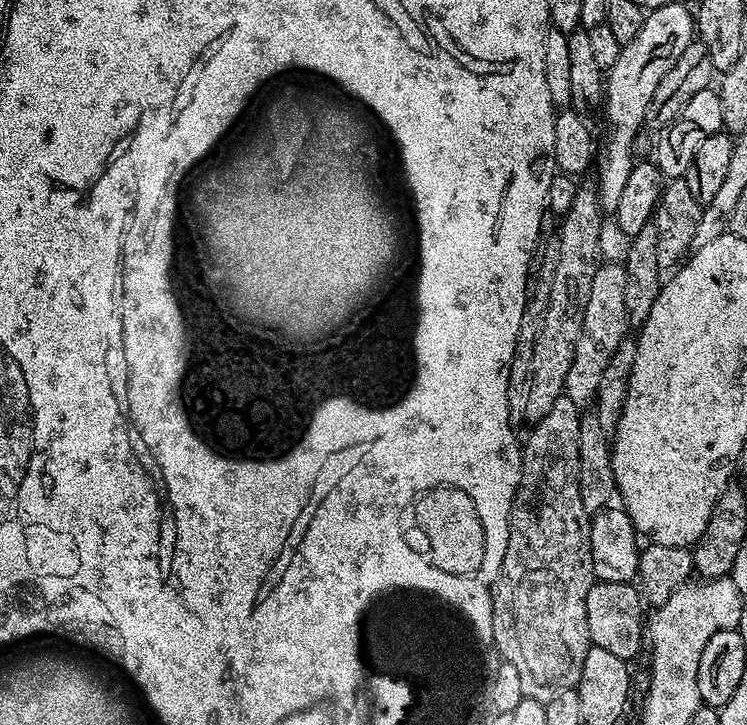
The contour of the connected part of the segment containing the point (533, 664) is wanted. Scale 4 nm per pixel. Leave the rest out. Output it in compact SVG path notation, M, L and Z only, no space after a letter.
M562 395L554 402L554 406L550 406L550 411L546 413L546 418L535 421L531 425L532 433L528 436L528 441L525 439L522 444L522 455L518 460L518 467L520 470L520 484L516 487L516 497L512 499L512 509L510 510L510 518L508 519L508 540L504 542L506 546L506 558L502 558L502 566L498 569L494 576L494 591L491 593L490 606L492 606L492 627L490 627L490 633L493 636L495 651L500 651L498 654L500 660L510 662L510 666L515 666L518 670L518 675L522 677L522 690L525 697L533 700L539 700L541 702L547 702L554 694L558 694L562 690L567 688L575 688L576 683L582 678L582 662L586 662L586 654L590 647L590 641L588 638L588 627L586 626L586 594L590 594L590 586L596 580L594 574L594 566L592 565L592 559L590 558L590 526L592 521L590 519L590 513L586 510L586 507L582 504L582 494L578 494L578 430L580 429L580 418L582 415L581 405L570 402L568 396Z

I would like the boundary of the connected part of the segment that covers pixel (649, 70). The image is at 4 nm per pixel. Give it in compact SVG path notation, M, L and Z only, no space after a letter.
M673 2L670 6L653 8L645 15L642 30L638 30L638 38L634 42L623 45L618 54L618 62L607 69L606 83L604 85L604 98L602 101L602 113L608 119L608 129L604 132L604 144L602 140L602 151L598 156L598 168L600 164L600 173L594 179L594 187L598 198L600 199L600 210L604 214L614 214L618 210L618 201L626 186L626 178L630 178L630 170L634 163L632 157L632 147L636 144L636 135L640 128L645 127L644 115L648 109L650 98L654 98L654 90L658 90L658 82L662 82L662 74L678 62L682 50L694 42L694 16L686 5L680 2Z

